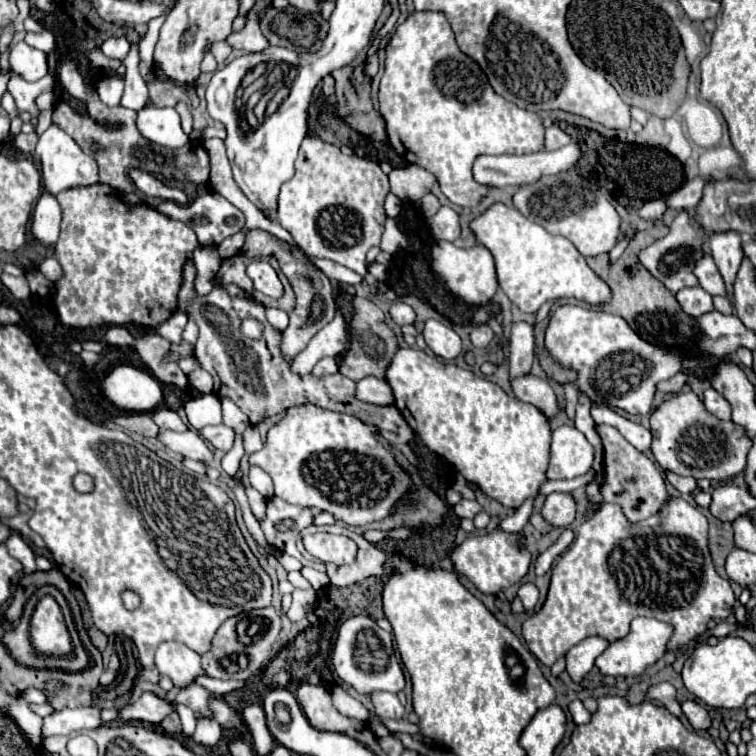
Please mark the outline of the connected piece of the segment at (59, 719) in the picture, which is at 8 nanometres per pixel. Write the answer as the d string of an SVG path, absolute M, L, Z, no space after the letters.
M80 707L80 709L64 709L54 711L44 717L42 723L42 737L52 735L70 735L80 729L94 729L100 727L100 711L96 707Z

